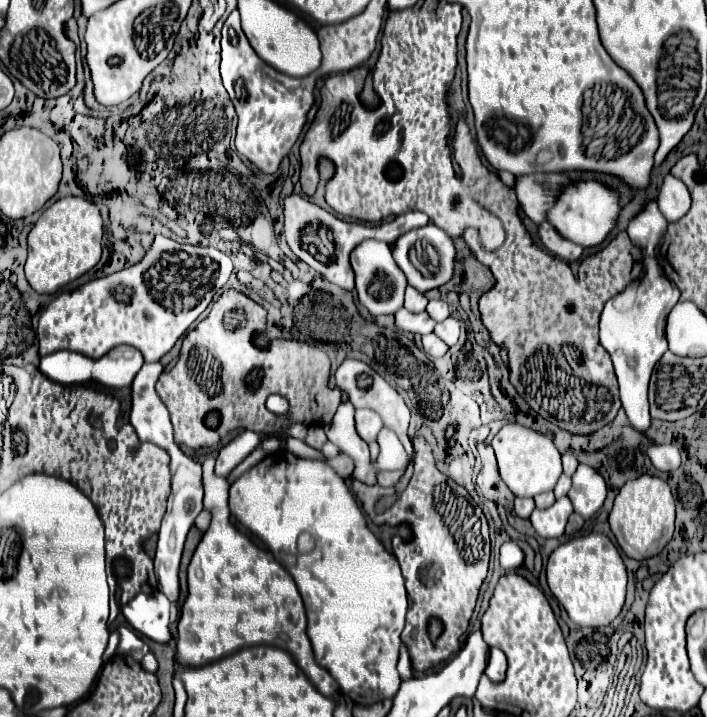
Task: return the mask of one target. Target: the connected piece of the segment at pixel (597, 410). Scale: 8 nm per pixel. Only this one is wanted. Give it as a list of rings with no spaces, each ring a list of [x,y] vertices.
[[[464,120],[456,126],[452,148],[462,168],[462,184],[468,186],[480,206],[502,220],[508,232],[508,238],[496,252],[480,248],[474,228],[466,228],[462,236],[470,252],[488,266],[496,278],[496,284],[480,296],[478,308],[490,338],[508,352],[512,386],[534,412],[562,430],[592,434],[604,428],[616,418],[620,398],[612,360],[598,340],[598,320],[604,304],[632,282],[634,246],[628,234],[620,232],[602,252],[582,258],[576,278],[564,260],[544,252],[532,242],[518,218],[514,190],[504,186],[498,174],[482,162]]]

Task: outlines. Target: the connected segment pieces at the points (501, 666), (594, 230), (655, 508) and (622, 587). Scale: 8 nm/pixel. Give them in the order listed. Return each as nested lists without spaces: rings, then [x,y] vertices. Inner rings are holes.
[[[490,648],[490,656],[488,656],[488,666],[486,666],[486,674],[492,682],[502,682],[506,676],[506,654],[500,648]]]
[[[578,180],[572,182],[572,188],[564,188],[564,196],[560,196],[556,204],[552,204],[552,212],[548,212],[548,222],[562,238],[582,248],[594,248],[608,240],[618,224],[620,210],[620,192],[616,188],[596,180]]]
[[[642,474],[620,488],[610,512],[610,530],[628,558],[646,560],[660,554],[670,542],[675,530],[675,516],[676,500],[670,486],[662,478]]]
[[[590,532],[560,544],[548,558],[546,576],[550,592],[578,626],[608,626],[622,610],[626,596],[626,566],[608,536]]]

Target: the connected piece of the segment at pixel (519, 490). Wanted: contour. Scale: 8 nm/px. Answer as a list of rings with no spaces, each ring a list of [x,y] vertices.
[[[506,424],[500,428],[500,432],[492,438],[492,448],[498,458],[498,470],[504,480],[504,484],[514,492],[514,496],[520,498],[532,498],[542,492],[550,492],[560,474],[560,452],[556,450],[554,442],[548,436],[542,436],[526,426],[520,424]]]

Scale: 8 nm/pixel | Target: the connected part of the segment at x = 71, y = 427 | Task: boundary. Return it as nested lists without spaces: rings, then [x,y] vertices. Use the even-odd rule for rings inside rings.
[[[26,364],[26,366],[10,366],[6,372],[8,372],[8,374],[14,378],[14,382],[16,382],[16,396],[14,396],[12,406],[8,408],[8,422],[10,422],[12,428],[20,428],[20,430],[26,434],[26,438],[28,438],[26,454],[24,454],[24,456],[14,456],[14,460],[12,460],[12,462],[14,462],[14,468],[12,468],[12,466],[8,468],[10,472],[14,472],[14,474],[12,474],[12,480],[22,478],[22,476],[26,476],[26,474],[50,474],[50,476],[58,476],[58,478],[64,478],[64,480],[72,482],[74,486],[78,486],[78,488],[92,500],[92,504],[96,506],[96,510],[98,510],[98,514],[100,514],[100,518],[102,518],[102,522],[104,522],[104,526],[106,526],[106,572],[108,572],[108,584],[110,584],[110,608],[120,612],[120,608],[122,608],[124,604],[128,604],[128,600],[132,600],[136,594],[140,594],[140,592],[152,592],[152,588],[156,586],[156,576],[154,576],[154,568],[152,568],[152,558],[142,550],[142,542],[148,540],[152,534],[156,534],[156,532],[160,530],[160,522],[162,522],[162,516],[164,516],[164,512],[166,512],[166,500],[168,500],[168,496],[170,496],[170,470],[168,470],[170,458],[168,458],[168,454],[166,454],[162,448],[158,448],[156,444],[152,444],[152,442],[140,442],[138,436],[136,436],[136,432],[134,432],[134,428],[118,428],[118,426],[116,426],[116,420],[118,420],[118,414],[120,414],[120,402],[118,402],[118,398],[114,398],[112,394],[100,392],[100,390],[96,390],[96,388],[82,386],[82,384],[64,386],[64,384],[52,382],[50,378],[46,378],[46,376],[44,376],[36,366],[32,366],[32,364]],[[90,416],[100,418],[100,426],[92,428],[92,426],[88,424],[88,418],[90,418]]]

